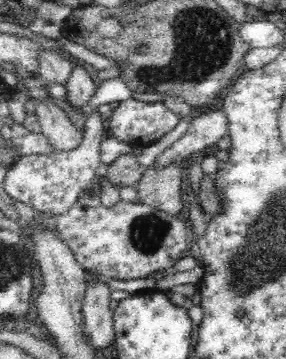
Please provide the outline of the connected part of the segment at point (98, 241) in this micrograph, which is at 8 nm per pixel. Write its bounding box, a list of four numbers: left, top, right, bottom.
[56,189,188,279]

